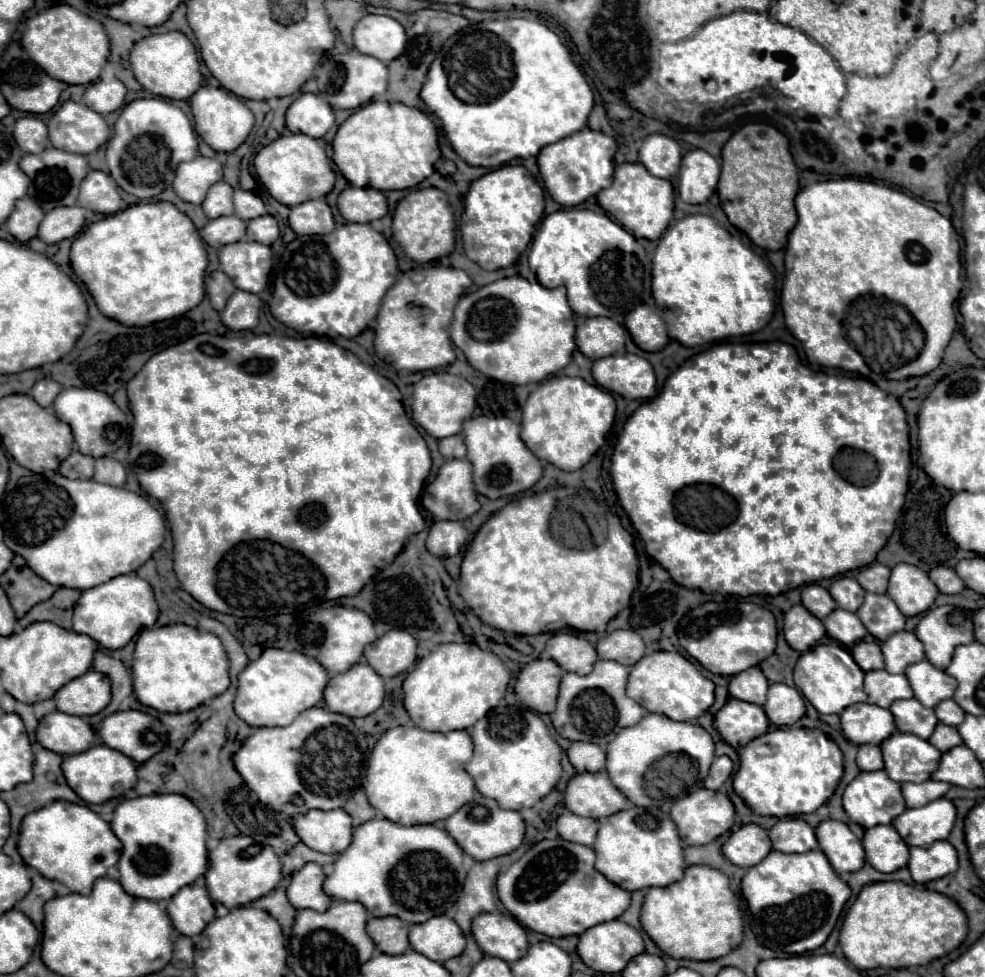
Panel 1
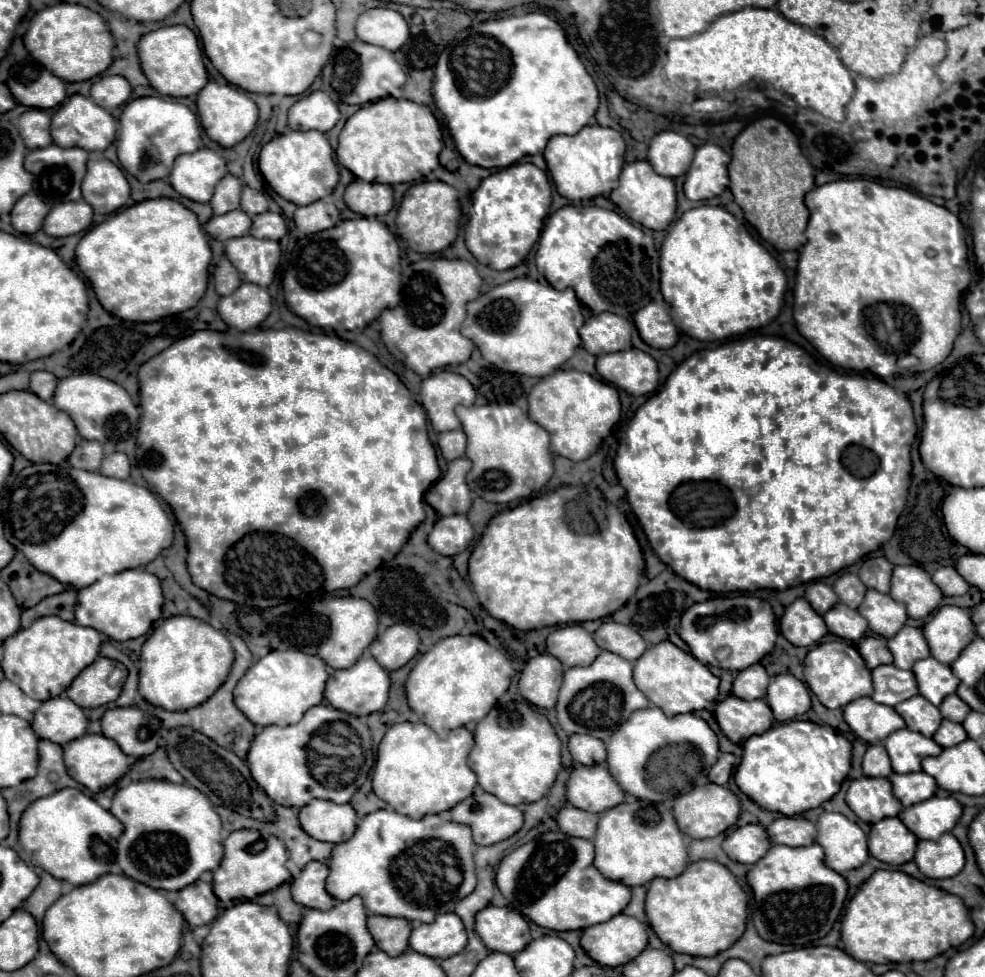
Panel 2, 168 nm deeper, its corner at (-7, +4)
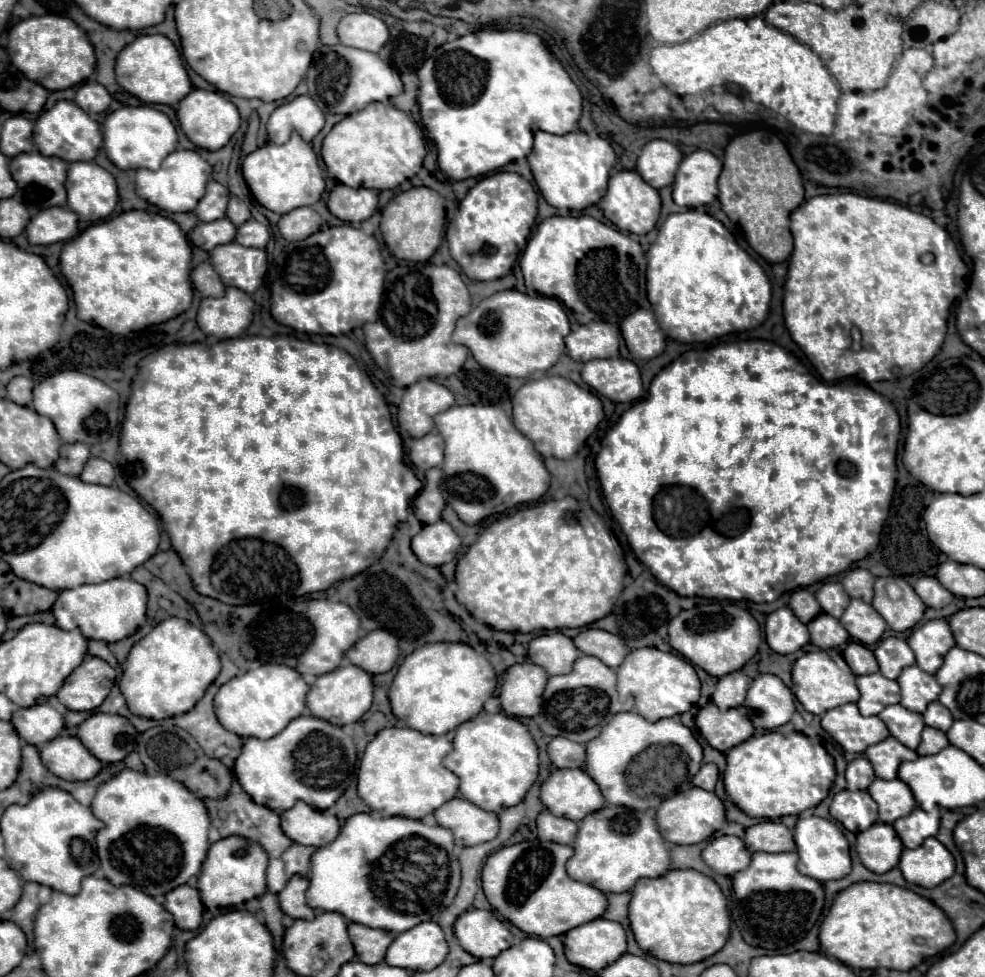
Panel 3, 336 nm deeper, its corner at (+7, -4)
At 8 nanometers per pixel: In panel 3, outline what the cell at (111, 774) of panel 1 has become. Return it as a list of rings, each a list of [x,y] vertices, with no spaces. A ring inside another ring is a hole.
[[[58,736],[38,748],[42,764],[64,780],[90,780],[100,772],[98,762],[74,736]]]

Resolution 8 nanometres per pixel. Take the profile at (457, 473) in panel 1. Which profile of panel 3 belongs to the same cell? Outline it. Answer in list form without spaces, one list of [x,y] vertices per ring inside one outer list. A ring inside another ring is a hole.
[[[432,468],[426,472],[426,484],[424,488],[418,492],[416,500],[414,500],[414,516],[422,522],[422,524],[434,524],[436,520],[440,520],[440,514],[446,506],[440,490],[438,490],[438,482],[442,478],[442,470],[440,468]]]

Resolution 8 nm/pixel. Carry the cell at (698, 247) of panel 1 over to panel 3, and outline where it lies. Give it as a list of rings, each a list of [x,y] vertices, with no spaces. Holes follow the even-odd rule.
[[[686,210],[670,214],[658,230],[654,246],[646,252],[646,288],[662,330],[678,342],[710,342],[730,332],[750,330],[764,322],[770,307],[770,284],[762,266],[738,245],[732,232],[706,212]]]

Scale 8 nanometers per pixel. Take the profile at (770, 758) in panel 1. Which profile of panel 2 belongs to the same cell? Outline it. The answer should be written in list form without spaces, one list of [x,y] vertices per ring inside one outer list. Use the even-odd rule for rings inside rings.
[[[792,720],[744,742],[744,756],[736,768],[738,788],[756,804],[784,816],[802,814],[830,800],[850,770],[852,746],[830,726]]]

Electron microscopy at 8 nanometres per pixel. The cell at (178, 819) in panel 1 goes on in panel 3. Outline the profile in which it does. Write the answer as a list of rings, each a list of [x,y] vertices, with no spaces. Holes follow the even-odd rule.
[[[124,768],[98,786],[90,808],[92,814],[106,824],[96,836],[96,852],[106,878],[116,886],[130,884],[150,896],[158,896],[168,894],[174,890],[174,886],[186,884],[190,876],[196,876],[200,872],[200,866],[210,848],[210,814],[204,800],[186,790],[182,782],[176,782],[168,774],[152,776],[148,772]]]

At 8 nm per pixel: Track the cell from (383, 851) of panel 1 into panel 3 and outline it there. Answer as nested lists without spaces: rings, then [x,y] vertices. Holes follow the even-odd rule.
[[[350,816],[344,822],[338,838],[330,842],[330,846],[318,848],[312,854],[310,866],[310,886],[306,890],[306,902],[310,908],[338,912],[350,922],[358,922],[370,928],[382,928],[396,934],[410,930],[418,922],[432,920],[436,912],[442,912],[446,906],[452,904],[460,886],[460,864],[454,854],[452,832],[444,826],[426,826],[420,820],[402,816]]]

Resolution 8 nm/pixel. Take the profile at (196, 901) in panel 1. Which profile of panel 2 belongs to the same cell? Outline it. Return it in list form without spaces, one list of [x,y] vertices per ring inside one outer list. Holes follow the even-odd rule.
[[[202,880],[180,890],[174,906],[182,912],[184,920],[192,928],[210,924],[218,914],[218,898],[212,892],[212,886]]]

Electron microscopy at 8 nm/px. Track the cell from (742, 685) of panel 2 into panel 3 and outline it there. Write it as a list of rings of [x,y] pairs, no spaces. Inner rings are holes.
[[[736,670],[726,676],[722,676],[716,684],[716,690],[712,694],[712,702],[718,706],[718,710],[730,710],[742,706],[748,690],[748,678],[744,672]]]

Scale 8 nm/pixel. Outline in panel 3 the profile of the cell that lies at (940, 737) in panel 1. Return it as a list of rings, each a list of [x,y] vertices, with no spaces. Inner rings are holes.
[[[926,726],[924,732],[922,732],[922,742],[920,742],[920,746],[916,748],[916,752],[918,752],[920,756],[936,754],[938,750],[946,748],[948,744],[950,744],[950,742],[948,742],[948,738],[946,738],[946,734],[944,734],[942,730],[934,730],[934,728]]]

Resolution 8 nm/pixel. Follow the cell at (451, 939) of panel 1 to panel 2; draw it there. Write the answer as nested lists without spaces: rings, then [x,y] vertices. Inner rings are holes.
[[[452,912],[438,914],[432,924],[420,924],[410,936],[410,948],[432,958],[450,958],[462,952],[466,942],[464,924]]]

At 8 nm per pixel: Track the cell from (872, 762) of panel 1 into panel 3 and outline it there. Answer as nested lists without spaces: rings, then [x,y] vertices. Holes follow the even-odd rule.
[[[864,756],[852,760],[846,768],[848,790],[866,790],[870,786],[870,782],[874,782],[874,778],[876,778],[874,770]]]

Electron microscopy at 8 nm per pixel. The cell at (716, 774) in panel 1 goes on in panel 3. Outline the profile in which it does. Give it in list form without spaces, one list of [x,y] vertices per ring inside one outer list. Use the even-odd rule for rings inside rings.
[[[704,764],[700,768],[700,772],[692,778],[692,784],[698,786],[698,788],[704,788],[704,790],[714,790],[718,782],[718,766],[716,764]]]

